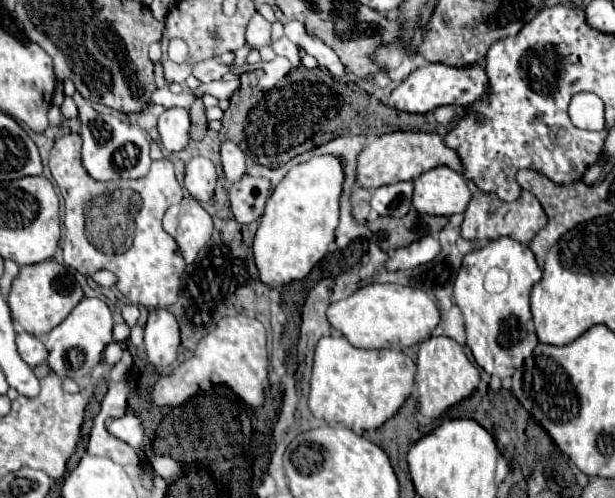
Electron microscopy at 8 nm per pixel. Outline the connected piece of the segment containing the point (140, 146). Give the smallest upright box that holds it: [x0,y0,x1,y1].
[73,92,151,182]

